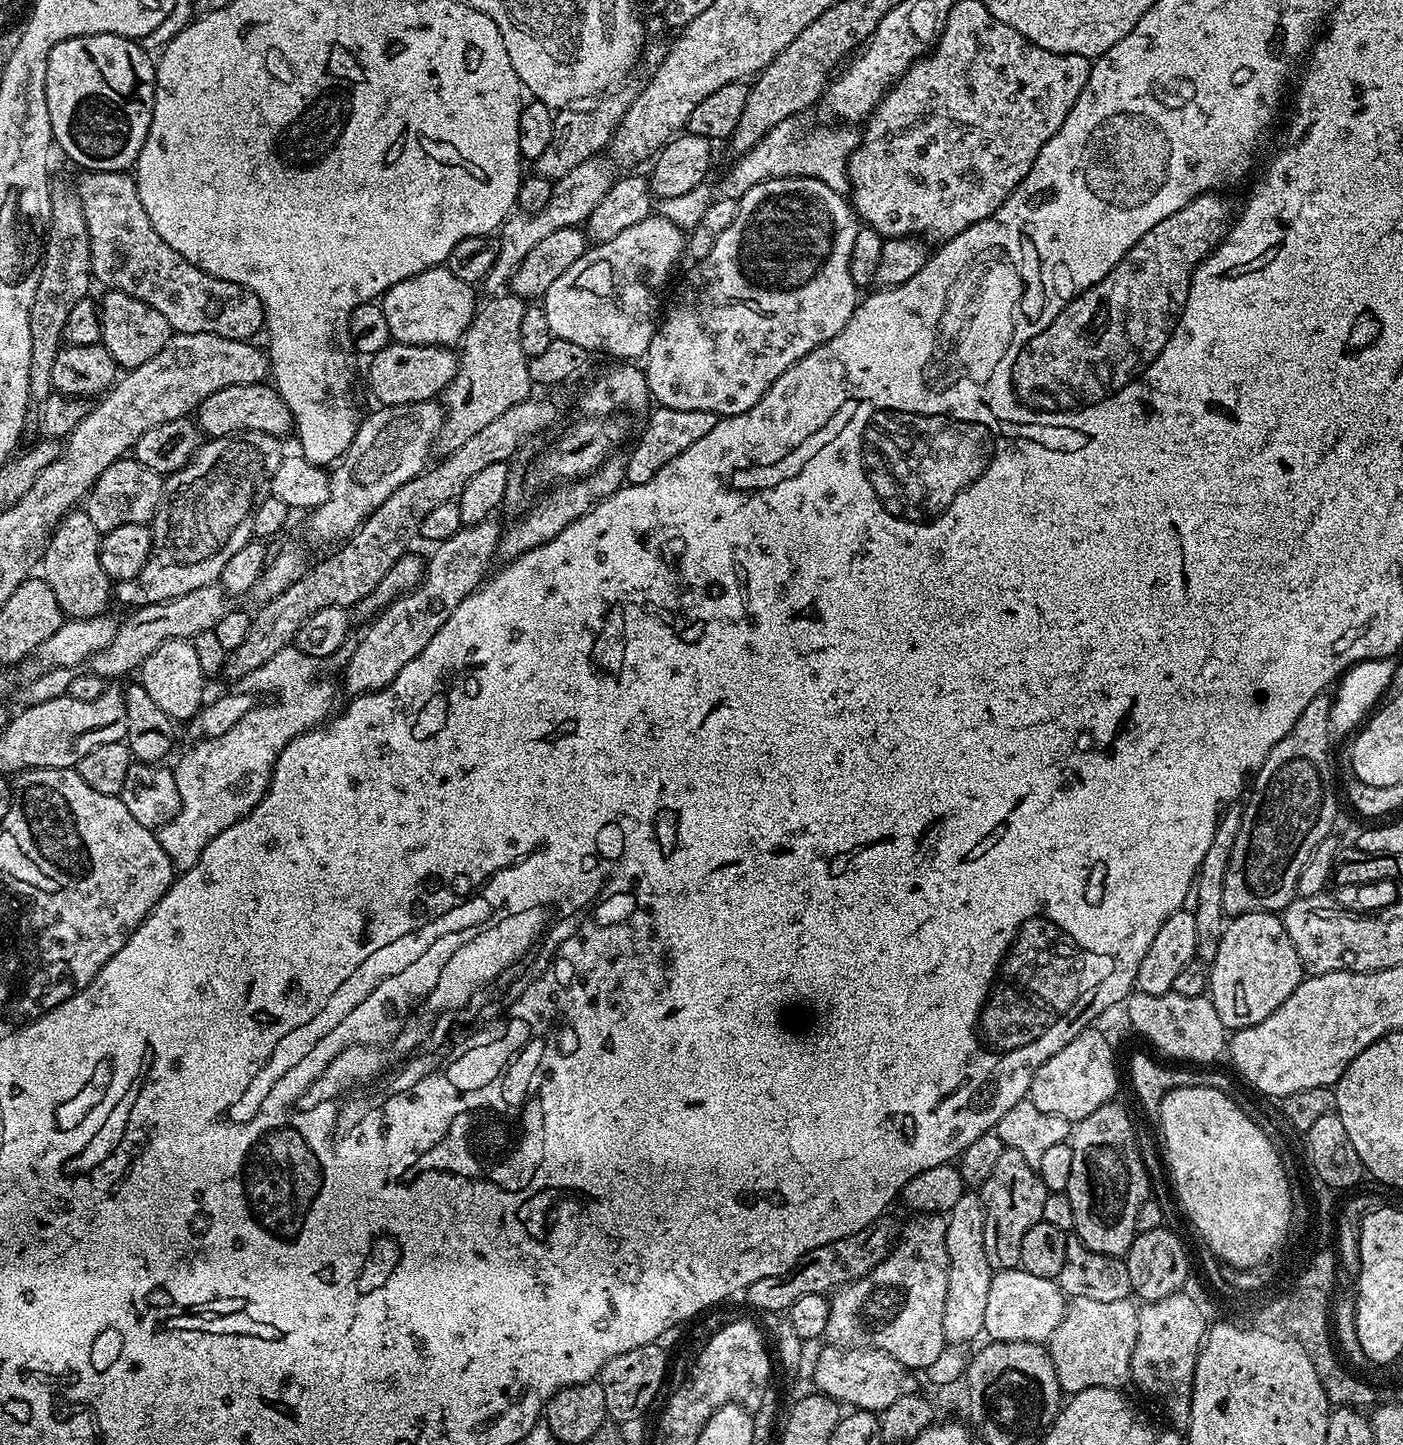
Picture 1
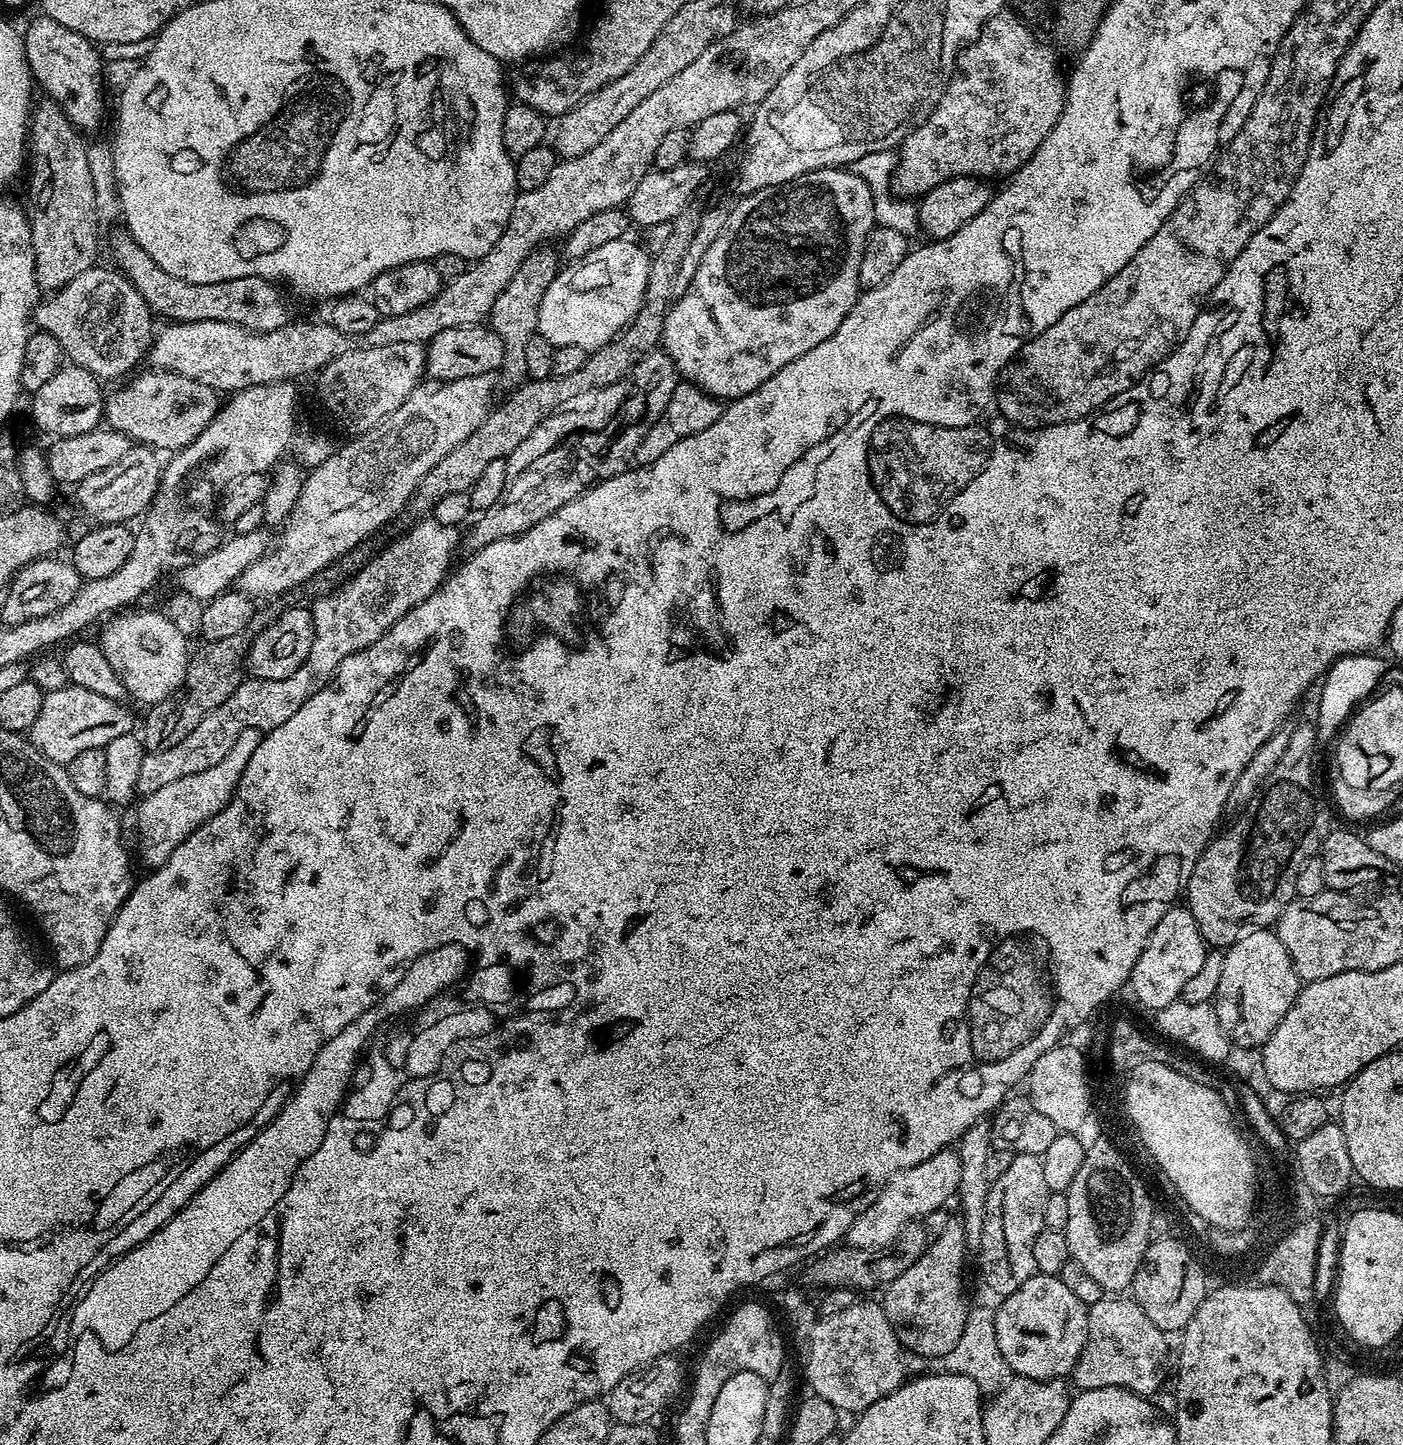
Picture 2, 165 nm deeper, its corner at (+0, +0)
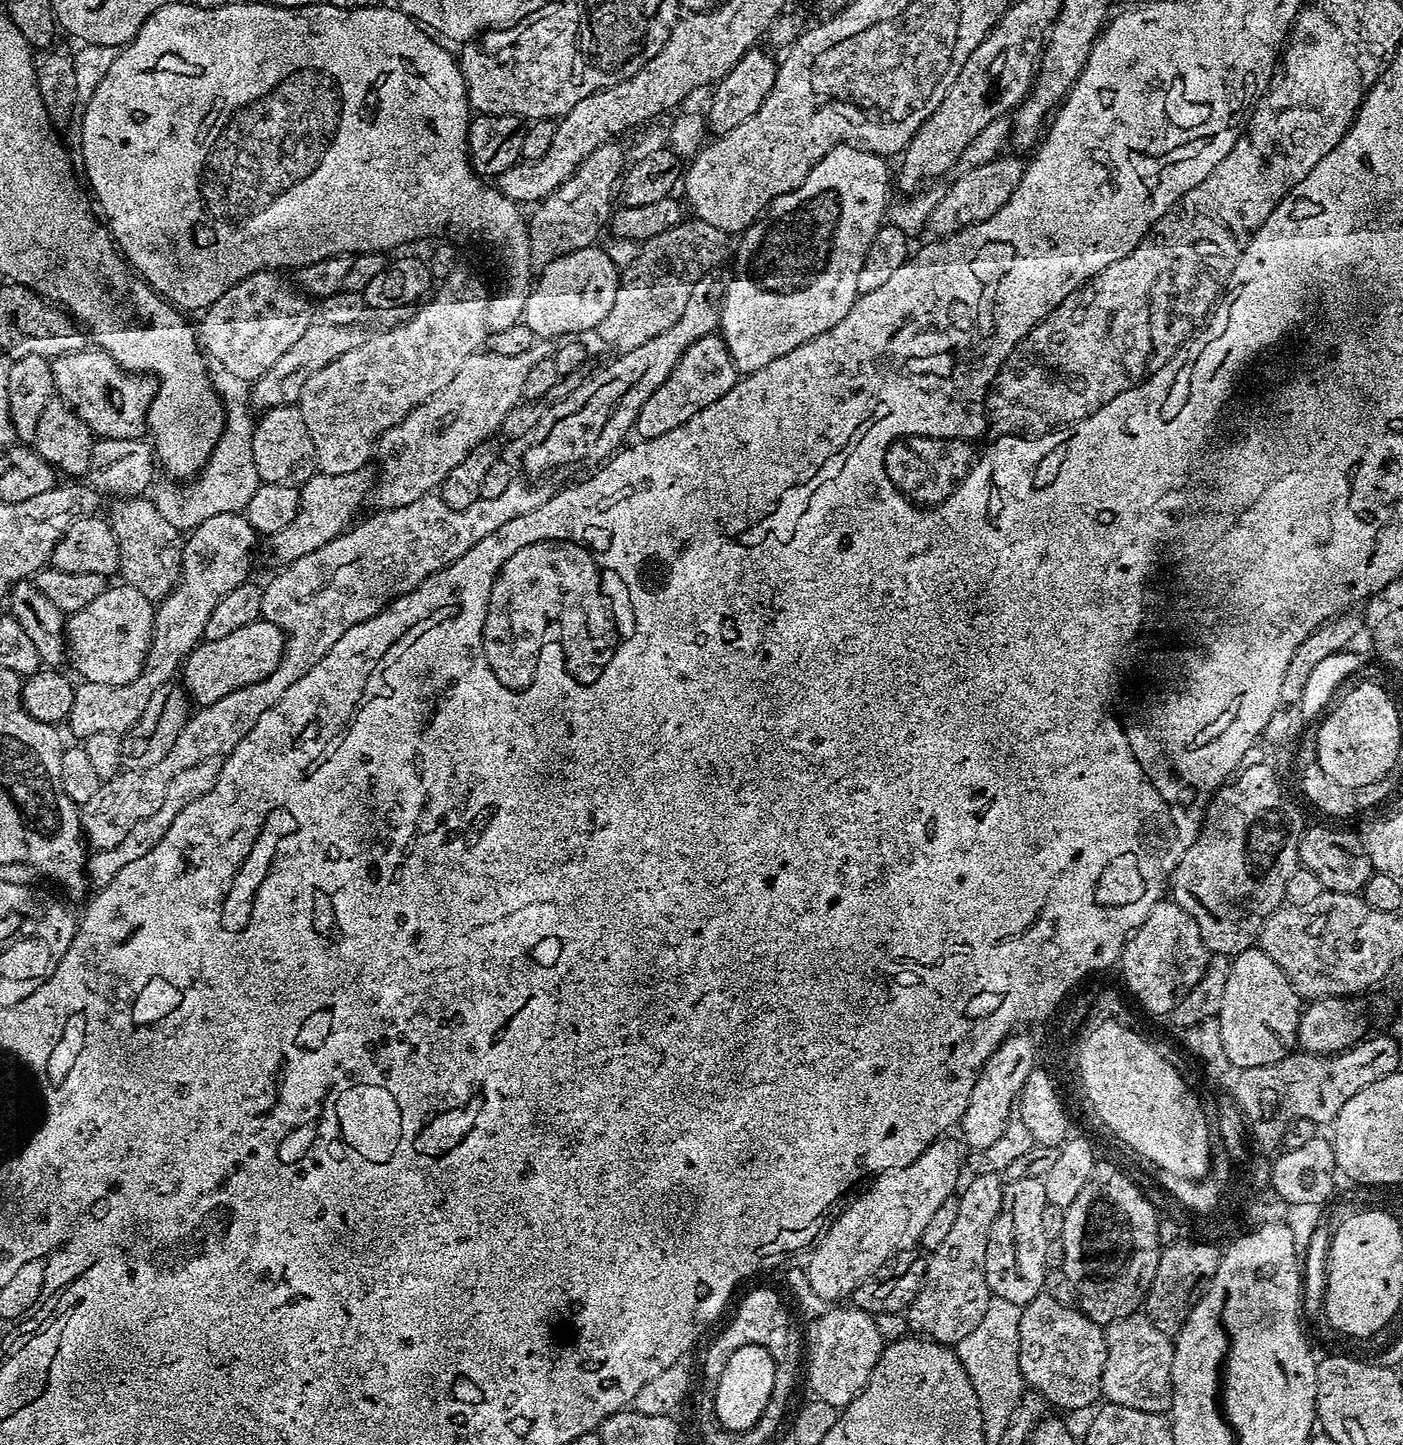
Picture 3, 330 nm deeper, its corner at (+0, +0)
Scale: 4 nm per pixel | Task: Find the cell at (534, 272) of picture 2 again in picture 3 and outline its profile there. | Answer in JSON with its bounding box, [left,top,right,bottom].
[526,142,626,266]

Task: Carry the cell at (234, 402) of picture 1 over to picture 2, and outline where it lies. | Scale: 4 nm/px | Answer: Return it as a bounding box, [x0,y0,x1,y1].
[103,371,222,454]

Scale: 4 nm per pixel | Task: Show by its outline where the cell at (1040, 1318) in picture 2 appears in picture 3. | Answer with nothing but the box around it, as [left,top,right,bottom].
[1018,1294,1106,1412]

